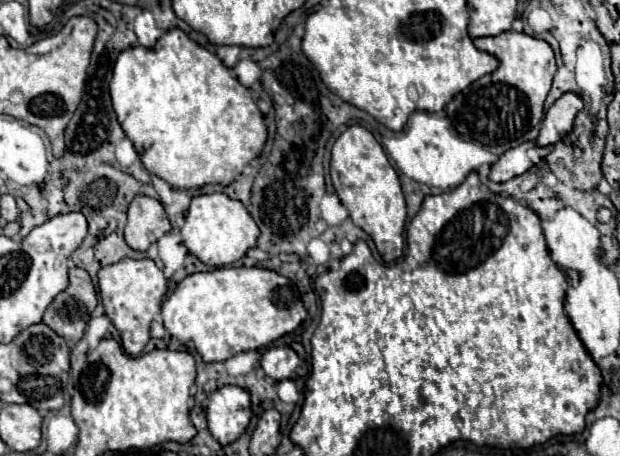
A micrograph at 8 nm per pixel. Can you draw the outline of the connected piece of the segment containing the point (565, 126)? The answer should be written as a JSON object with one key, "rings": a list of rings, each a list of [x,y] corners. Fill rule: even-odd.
{"rings":[[[567,92],[563,94],[545,114],[543,118],[543,126],[541,132],[537,136],[537,146],[553,146],[557,142],[561,142],[561,138],[571,132],[573,120],[579,114],[579,110],[583,108],[583,98],[575,92]]]}

